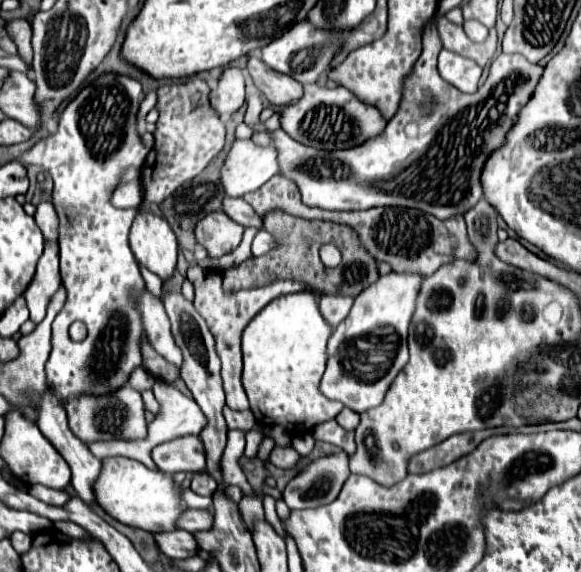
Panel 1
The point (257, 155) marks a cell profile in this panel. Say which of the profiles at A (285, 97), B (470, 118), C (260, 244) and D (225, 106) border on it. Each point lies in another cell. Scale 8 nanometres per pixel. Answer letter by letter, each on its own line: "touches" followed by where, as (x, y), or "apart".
A: apart
B: touches (278, 155)
C: apart
D: apart

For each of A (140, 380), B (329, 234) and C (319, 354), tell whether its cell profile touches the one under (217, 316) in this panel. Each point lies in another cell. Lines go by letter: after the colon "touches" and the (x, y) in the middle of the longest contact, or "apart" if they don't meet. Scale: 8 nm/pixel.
A: apart
B: touches (263, 285)
C: touches (243, 332)

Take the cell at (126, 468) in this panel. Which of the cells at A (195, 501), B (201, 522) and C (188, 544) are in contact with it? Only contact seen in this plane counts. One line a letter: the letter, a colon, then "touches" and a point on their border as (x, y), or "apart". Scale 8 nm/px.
A: touches (182, 500)
B: touches (179, 518)
C: touches (165, 531)

